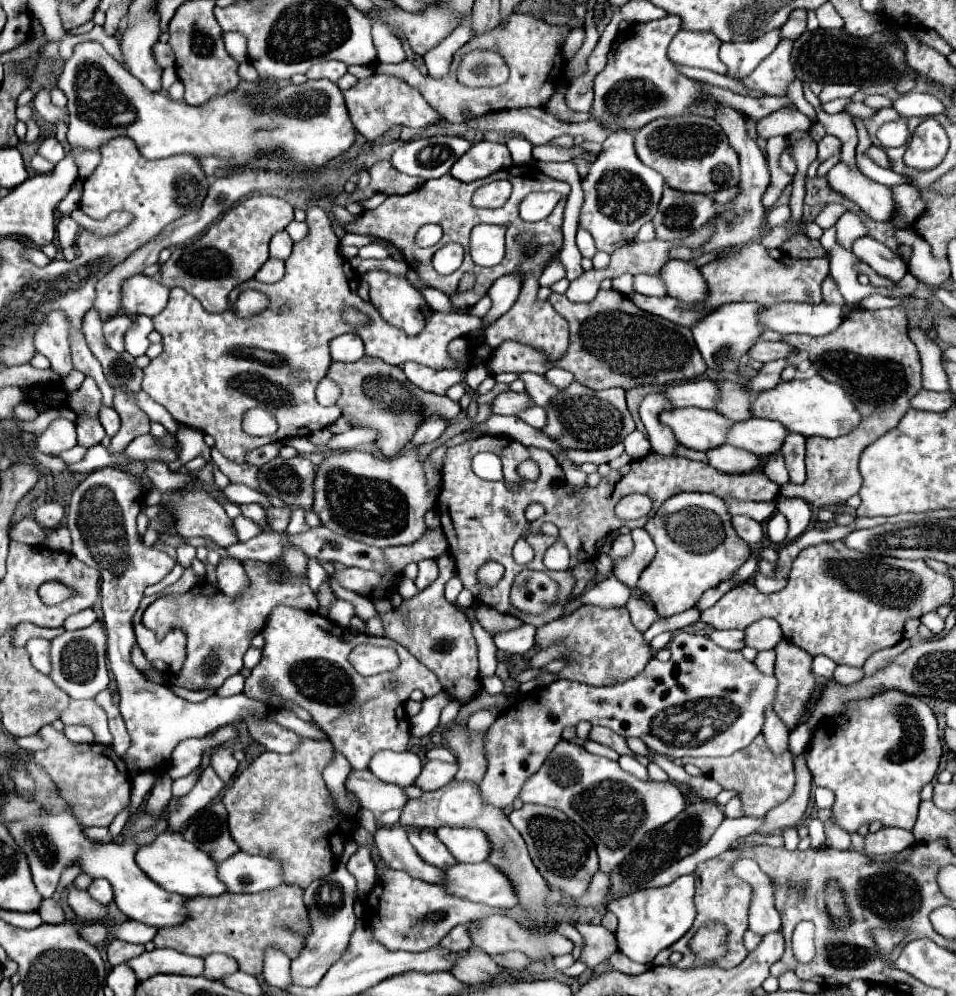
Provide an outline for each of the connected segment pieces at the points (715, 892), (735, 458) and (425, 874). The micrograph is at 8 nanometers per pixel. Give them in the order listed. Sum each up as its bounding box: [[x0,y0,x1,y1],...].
[[670,850,752,970],[704,444,762,474],[374,826,442,884]]

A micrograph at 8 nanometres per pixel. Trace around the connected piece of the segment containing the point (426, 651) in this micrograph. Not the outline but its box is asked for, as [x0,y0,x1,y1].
[378,552,478,702]

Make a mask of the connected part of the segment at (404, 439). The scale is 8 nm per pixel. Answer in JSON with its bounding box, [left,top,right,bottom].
[328,356,460,458]

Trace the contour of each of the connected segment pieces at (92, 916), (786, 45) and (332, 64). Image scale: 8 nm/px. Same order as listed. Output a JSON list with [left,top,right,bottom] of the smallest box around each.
[[68,886,106,922],[746,40,794,96],[306,60,346,82]]

